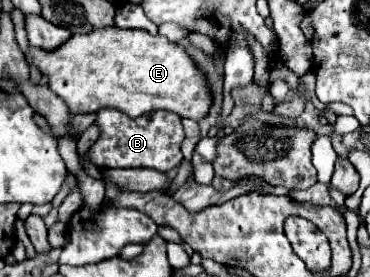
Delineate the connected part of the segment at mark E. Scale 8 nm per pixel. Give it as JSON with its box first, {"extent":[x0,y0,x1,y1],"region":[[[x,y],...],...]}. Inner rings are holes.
{"extent":[25,27,211,121],"region":[[[117,27],[95,29],[87,35],[73,35],[63,43],[63,47],[57,47],[53,51],[41,51],[29,45],[25,59],[29,65],[35,65],[41,71],[51,91],[57,93],[67,103],[73,115],[95,113],[99,109],[111,107],[123,111],[129,117],[139,117],[155,109],[165,109],[177,113],[179,117],[189,117],[193,121],[199,121],[203,115],[207,115],[211,105],[203,73],[197,71],[197,67],[187,57],[187,53],[175,43],[169,43],[165,37],[149,35],[147,31],[141,29],[117,29]]]}

